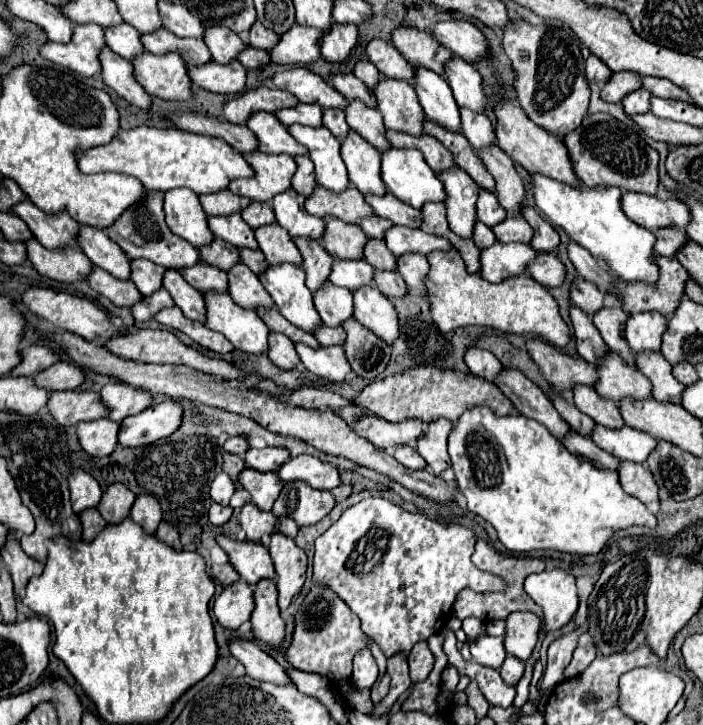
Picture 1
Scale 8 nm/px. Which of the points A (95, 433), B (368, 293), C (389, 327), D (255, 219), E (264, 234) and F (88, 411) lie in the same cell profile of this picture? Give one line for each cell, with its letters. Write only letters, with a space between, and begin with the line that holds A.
A
B C
D
E
F

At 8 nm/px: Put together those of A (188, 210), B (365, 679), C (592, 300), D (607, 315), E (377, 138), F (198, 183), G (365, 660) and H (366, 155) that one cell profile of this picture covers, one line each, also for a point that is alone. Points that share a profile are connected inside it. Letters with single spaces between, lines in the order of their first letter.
A
B G
C
D
E
F
H

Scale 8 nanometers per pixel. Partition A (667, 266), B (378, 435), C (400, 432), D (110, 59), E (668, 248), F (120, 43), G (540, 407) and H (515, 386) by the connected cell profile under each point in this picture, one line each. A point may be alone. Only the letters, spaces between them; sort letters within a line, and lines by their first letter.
A
B C
D
E
F
G H

